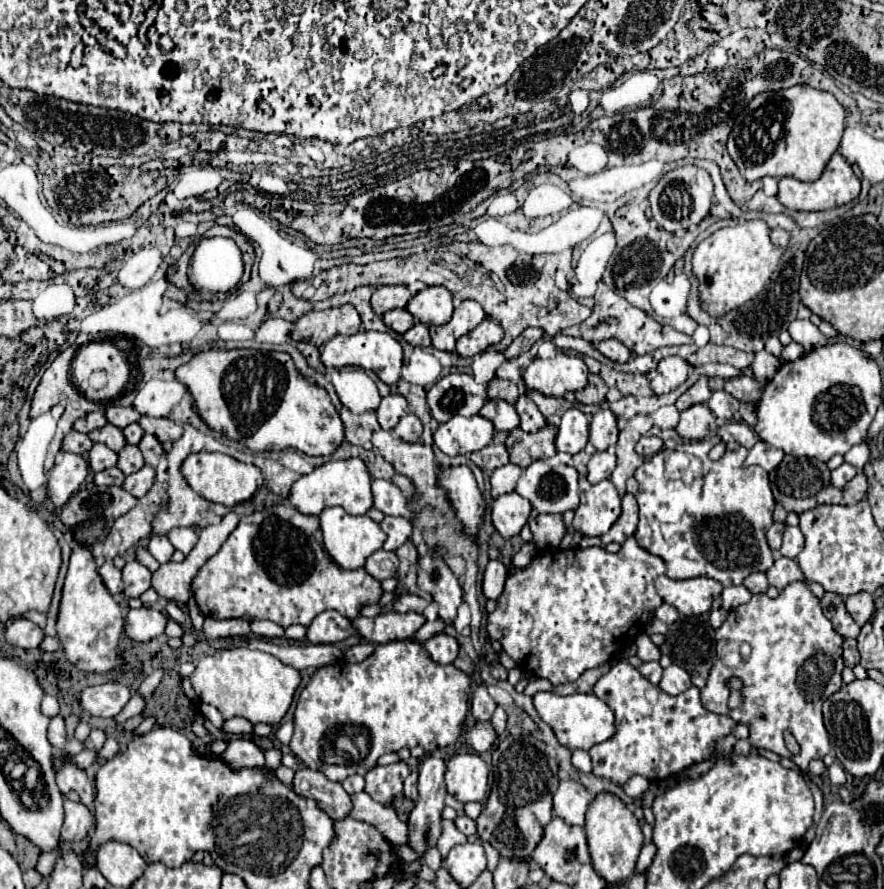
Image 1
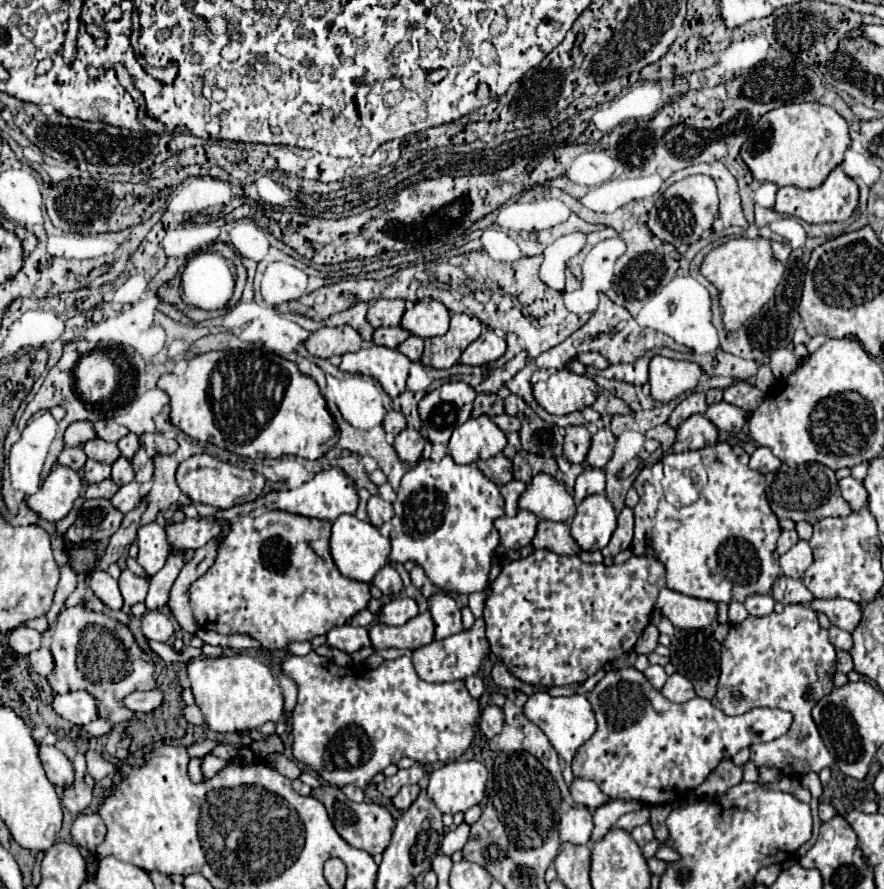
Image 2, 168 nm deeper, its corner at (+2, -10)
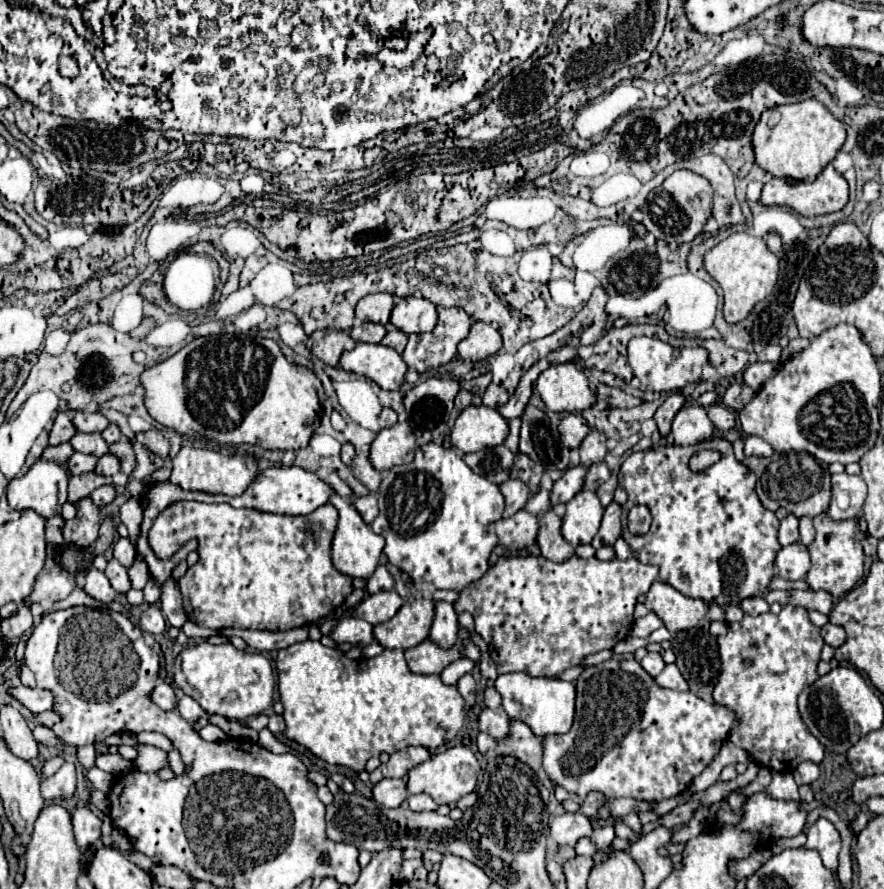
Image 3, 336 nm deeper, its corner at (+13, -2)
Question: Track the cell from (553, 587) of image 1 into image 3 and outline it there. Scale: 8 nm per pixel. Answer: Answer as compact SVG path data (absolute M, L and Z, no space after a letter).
M510 556L510 558L498 558L498 562L494 566L488 568L488 572L476 580L474 584L470 584L468 588L464 588L460 592L460 600L454 604L456 612L464 612L468 610L472 616L474 616L474 628L476 632L484 638L484 642L488 644L488 652L490 652L490 658L494 660L496 668L498 668L498 674L508 674L508 672L526 672L528 676L558 676L560 672L564 672L566 668L572 668L572 666L578 666L582 662L584 656L588 654L594 654L594 652L600 652L604 648L614 648L620 640L624 640L630 630L632 630L632 624L634 624L634 606L638 602L638 596L646 594L650 584L658 578L658 568L656 566L650 566L650 564L642 564L640 560L636 558L628 558L628 560L610 560L610 562L602 562L598 558L578 558L578 556L572 556L568 558L566 562L552 562L544 556Z

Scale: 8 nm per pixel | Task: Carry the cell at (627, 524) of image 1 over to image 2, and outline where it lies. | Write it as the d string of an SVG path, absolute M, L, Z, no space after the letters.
M623 508L617 516L617 530L611 536L611 542L601 550L603 556L617 556L621 550L627 550L633 540L633 510Z

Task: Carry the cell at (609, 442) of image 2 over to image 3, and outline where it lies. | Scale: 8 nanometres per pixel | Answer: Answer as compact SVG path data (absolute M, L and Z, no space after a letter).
M592 428L584 438L584 442L580 444L580 462L584 468L588 468L604 460L604 456L606 456L606 436L600 430Z

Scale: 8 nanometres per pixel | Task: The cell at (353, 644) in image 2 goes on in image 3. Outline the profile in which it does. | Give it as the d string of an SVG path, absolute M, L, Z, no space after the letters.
M344 616L338 620L338 624L332 628L330 638L338 644L360 644L360 646L368 646L374 636L372 636L372 624L368 624L366 620L360 620L356 616Z

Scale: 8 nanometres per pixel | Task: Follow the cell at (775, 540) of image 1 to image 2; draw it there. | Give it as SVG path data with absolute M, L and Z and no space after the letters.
M789 530L789 532L781 532L779 536L779 542L777 542L777 552L779 554L785 554L791 546L795 546L799 542L799 536L795 530Z

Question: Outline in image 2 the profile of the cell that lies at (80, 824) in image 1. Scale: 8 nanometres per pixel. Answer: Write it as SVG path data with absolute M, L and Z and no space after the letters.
M79 814L77 820L71 826L71 836L73 842L81 848L87 848L89 852L95 850L103 842L105 836L105 824L99 814Z

